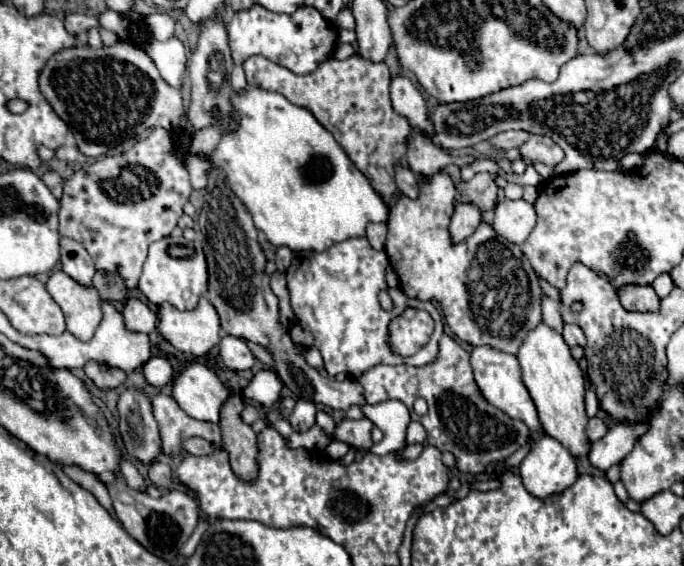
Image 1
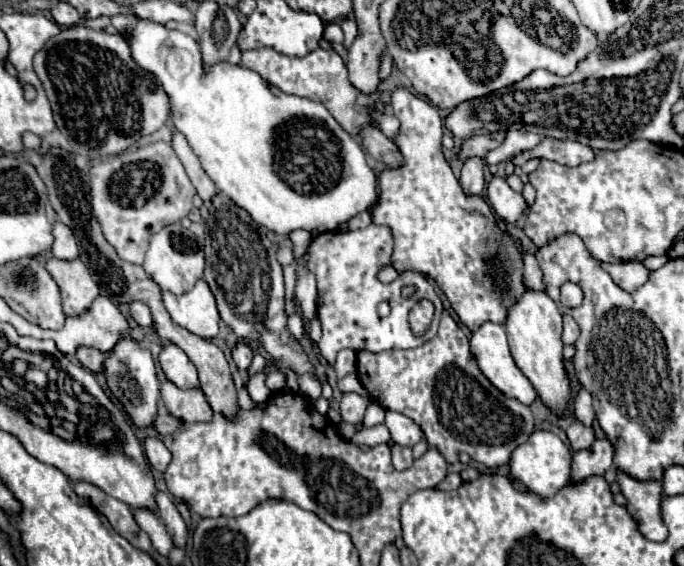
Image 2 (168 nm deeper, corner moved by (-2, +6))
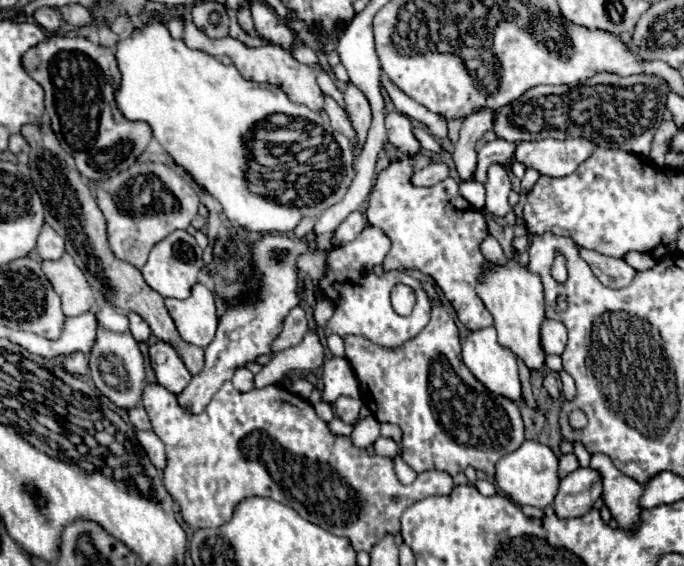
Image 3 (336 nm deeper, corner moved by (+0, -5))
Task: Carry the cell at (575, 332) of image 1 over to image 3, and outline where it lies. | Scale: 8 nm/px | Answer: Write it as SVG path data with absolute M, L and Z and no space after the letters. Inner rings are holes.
M546 320L542 326L542 348L546 354L562 354L566 348L568 330L556 320Z

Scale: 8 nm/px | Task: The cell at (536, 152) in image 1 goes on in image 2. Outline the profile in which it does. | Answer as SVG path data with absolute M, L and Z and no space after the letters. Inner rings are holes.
M508 131L502 145L498 145L496 149L488 151L486 153L486 163L488 165L498 165L502 161L508 161L512 157L516 157L518 153L526 151L526 149L532 149L534 145L538 145L542 137L536 135L536 133L530 133L530 131Z

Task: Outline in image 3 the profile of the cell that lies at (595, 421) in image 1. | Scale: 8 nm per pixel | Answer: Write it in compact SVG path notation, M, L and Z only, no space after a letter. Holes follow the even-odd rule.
M570 452L570 454L564 454L564 456L560 458L560 468L558 468L558 472L560 472L560 478L568 476L570 472L574 472L578 466L580 466L580 464L578 464L578 458L576 458L576 454L574 454L574 452Z

